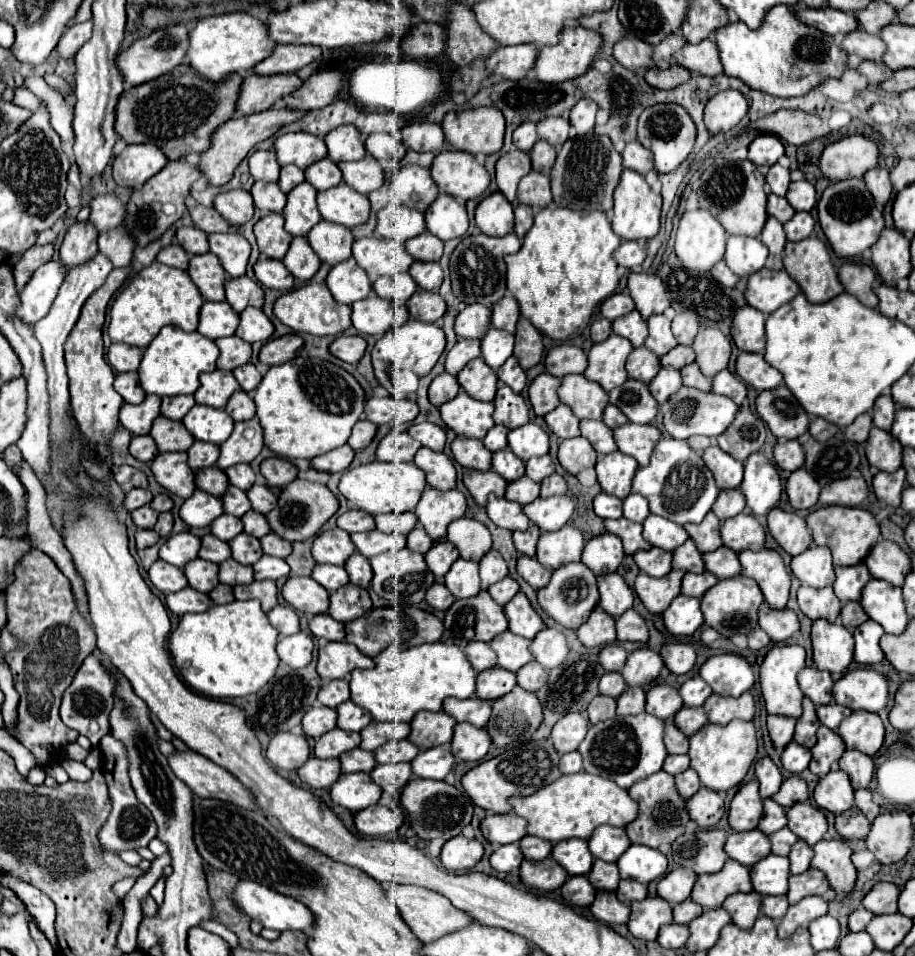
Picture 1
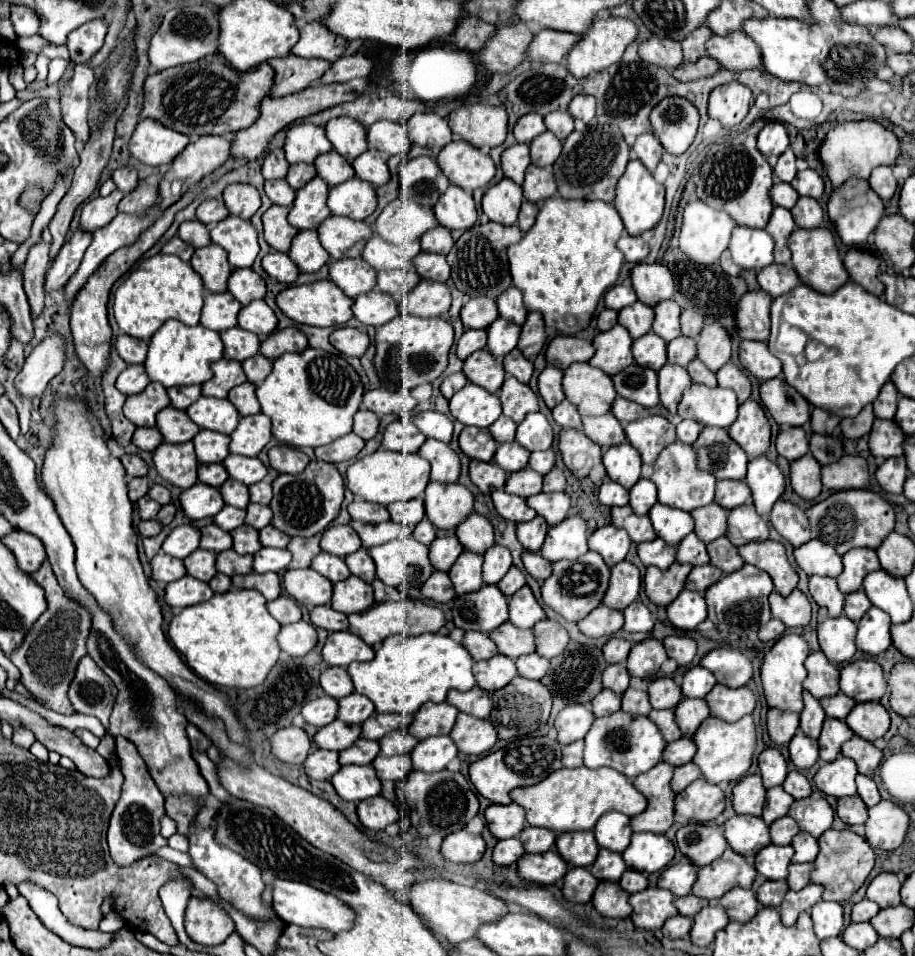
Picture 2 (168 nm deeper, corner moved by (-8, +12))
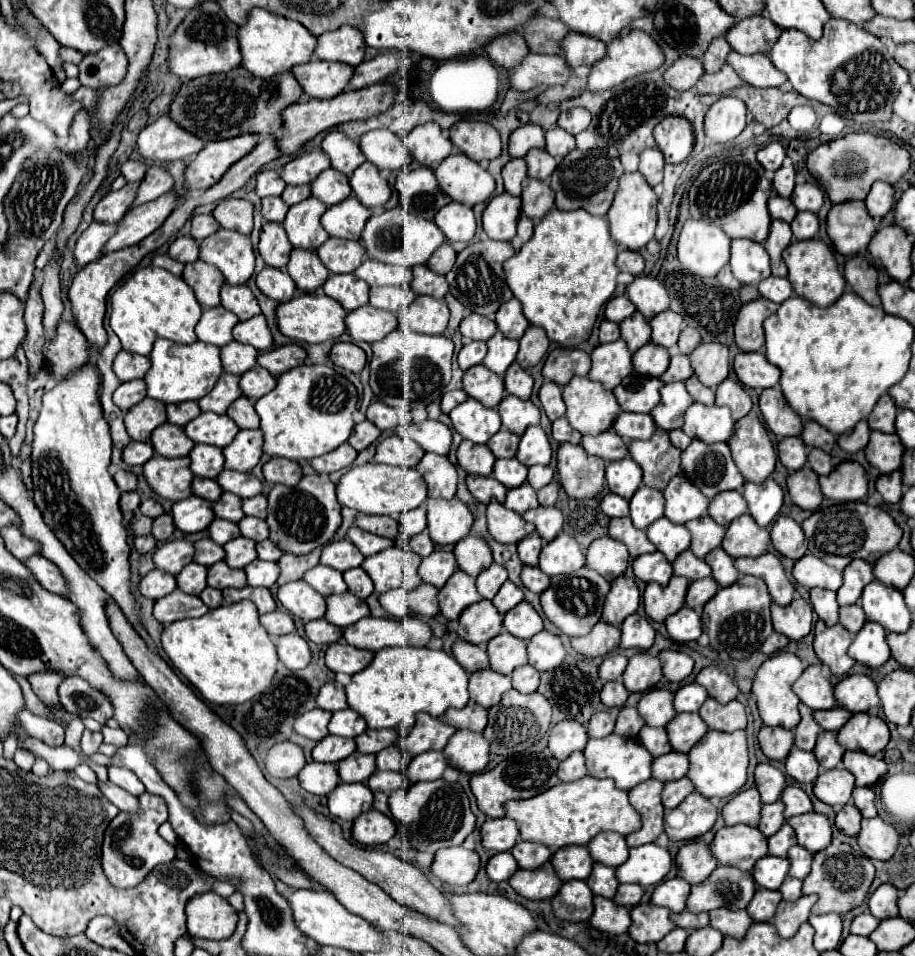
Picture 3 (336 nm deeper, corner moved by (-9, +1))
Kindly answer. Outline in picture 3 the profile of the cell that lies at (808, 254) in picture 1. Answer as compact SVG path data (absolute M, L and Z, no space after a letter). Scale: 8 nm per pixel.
M807 239L807 241L793 241L787 251L783 251L783 261L789 269L789 281L795 293L819 307L829 307L835 303L845 291L845 279L837 269L837 261L833 251L821 239Z

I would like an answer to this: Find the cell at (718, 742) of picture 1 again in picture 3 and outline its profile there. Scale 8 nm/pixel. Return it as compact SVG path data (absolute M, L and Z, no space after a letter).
M707 731L707 735L687 753L691 767L687 777L695 783L695 791L703 797L729 797L739 793L739 789L747 781L747 765L749 765L749 751L747 751L747 733L723 733L723 731Z

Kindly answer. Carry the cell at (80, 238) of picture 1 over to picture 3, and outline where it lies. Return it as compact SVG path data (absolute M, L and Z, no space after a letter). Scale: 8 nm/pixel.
M127 183L123 189L119 191L111 191L107 193L95 207L93 211L93 219L97 223L119 223L119 219L123 219L123 215L129 211L129 205L135 199L135 191L137 191L139 183Z

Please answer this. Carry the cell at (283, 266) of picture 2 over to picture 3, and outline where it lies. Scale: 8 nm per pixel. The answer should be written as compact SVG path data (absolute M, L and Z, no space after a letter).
M265 267L259 275L257 275L257 287L271 299L283 303L289 301L295 295L295 283L293 279L287 275L287 271L283 269L273 269L273 267Z

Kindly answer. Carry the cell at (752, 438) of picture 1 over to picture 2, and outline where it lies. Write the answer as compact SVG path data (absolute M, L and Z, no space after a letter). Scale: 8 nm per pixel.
M746 400L738 408L736 422L728 428L730 438L740 444L748 458L764 456L770 448L770 422L760 404Z

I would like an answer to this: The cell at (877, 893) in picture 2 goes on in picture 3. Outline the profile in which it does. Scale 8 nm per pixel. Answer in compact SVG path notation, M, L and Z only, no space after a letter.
M881 885L869 897L869 911L877 919L895 917L897 915L897 899L899 899L899 889L897 887L893 887L893 885Z

